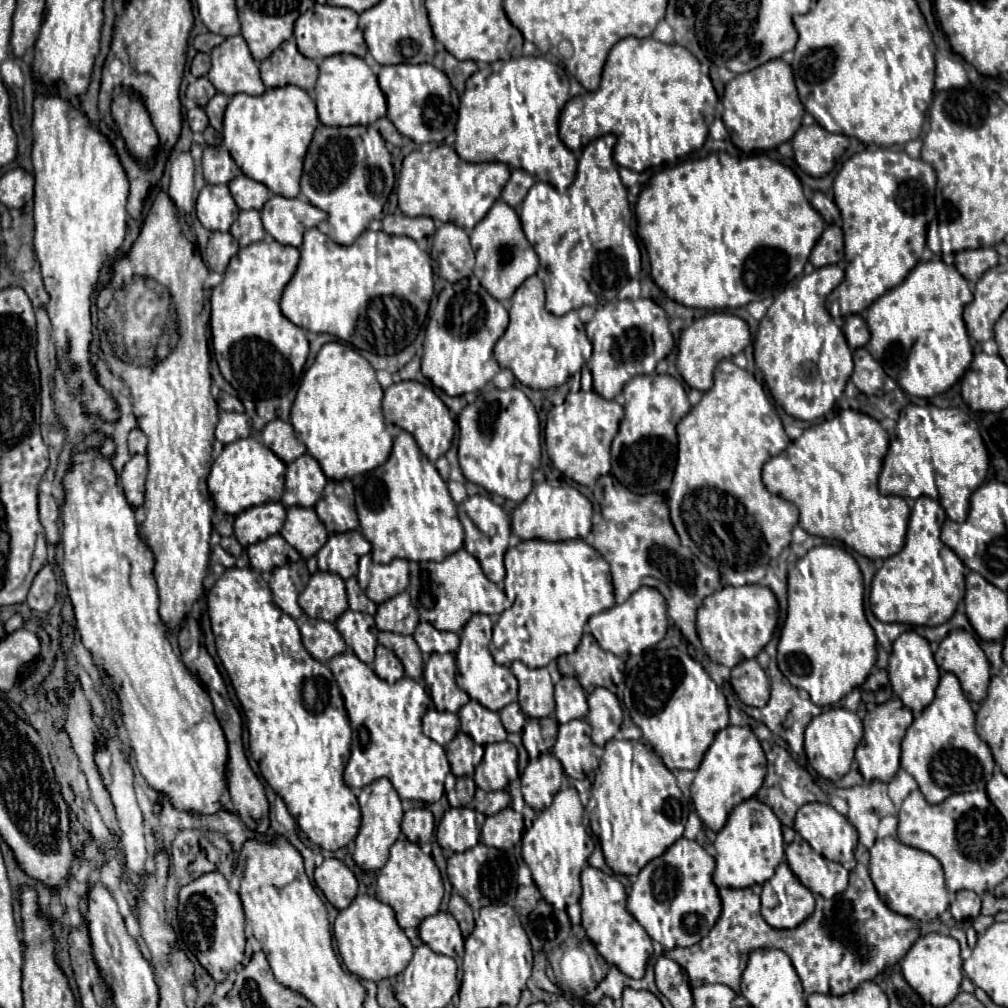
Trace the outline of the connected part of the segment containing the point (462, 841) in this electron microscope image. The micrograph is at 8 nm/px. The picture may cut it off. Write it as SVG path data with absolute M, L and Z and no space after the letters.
M449 808L437 826L437 842L445 850L465 852L479 843L484 821L485 816L473 809Z

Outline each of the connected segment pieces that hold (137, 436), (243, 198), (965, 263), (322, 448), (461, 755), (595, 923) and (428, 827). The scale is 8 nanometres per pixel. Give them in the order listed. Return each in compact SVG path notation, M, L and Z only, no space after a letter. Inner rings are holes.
M133 428L129 434L129 452L131 454L145 454L147 450L147 438L141 432L141 428Z
M241 174L229 182L229 190L241 210L261 210L265 200L269 200L271 192L261 182L251 180L249 176Z
M995 248L963 250L955 254L955 268L959 268L959 272L969 282L977 282L989 268L997 266L997 262L999 262L999 254L995 252Z
M327 342L319 350L313 366L305 372L297 390L291 408L291 424L295 428L297 438L307 446L309 454L321 464L325 476L329 476L331 480L351 478L355 474L363 474L377 468L377 464L383 464L387 456L390 456L393 441L401 429L385 423L381 412L381 400L383 389L375 378L375 370L360 351L341 342Z
M459 732L449 744L445 744L445 752L455 776L473 776L483 758L484 747L469 740L465 732Z
M585 866L581 872L583 896L581 896L581 912L583 912L583 928L589 940L595 944L597 952L611 964L615 964L623 974L631 978L641 978L645 974L645 966L653 954L653 944L647 932L639 926L639 922L625 910L625 888L613 876Z
M415 806L409 808L403 816L401 822L401 830L403 834L415 842L415 844L425 844L433 838L433 830L435 830L435 818L431 814L429 808L425 806Z

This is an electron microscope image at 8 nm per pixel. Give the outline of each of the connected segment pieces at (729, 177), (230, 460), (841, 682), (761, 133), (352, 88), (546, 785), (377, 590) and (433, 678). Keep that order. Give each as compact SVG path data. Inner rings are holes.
M718 152L665 166L643 186L635 215L637 235L649 254L655 284L671 300L705 310L739 308L755 300L775 298L803 274L811 248L825 228L821 214L807 202L793 170L765 154L731 156Z
M247 436L227 444L221 456L213 462L211 474L207 478L209 494L217 510L237 516L245 508L281 500L285 490L285 470L285 462L279 460L263 442L257 442L253 436Z
M831 544L811 548L795 562L787 576L787 618L777 644L779 670L795 688L807 690L817 706L835 704L865 682L865 676L869 676L877 660L875 648L875 632L867 624L863 610L863 576L855 558L847 550Z
M769 60L749 72L737 74L725 84L723 94L723 122L729 130L733 144L743 152L765 152L777 148L781 142L793 138L801 126L805 108L799 100L791 66L781 60Z
M335 54L323 58L319 62L319 80L311 94L314 94L319 120L325 126L353 126L353 124L367 126L387 114L385 94L379 88L377 76L363 58L353 54Z
M551 752L542 753L531 760L521 774L521 792L525 802L533 810L547 808L555 792L560 790L563 776L562 764Z
M370 554L363 555L358 562L357 581L375 604L381 604L407 588L409 560L397 558L389 564L375 564Z
M431 654L425 664L425 684L439 712L459 712L469 696L455 684L455 656L453 654Z

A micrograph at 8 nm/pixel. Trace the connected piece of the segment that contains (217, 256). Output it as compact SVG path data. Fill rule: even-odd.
M211 232L209 244L205 250L205 262L211 270L223 274L231 256L239 250L237 240L229 232Z

